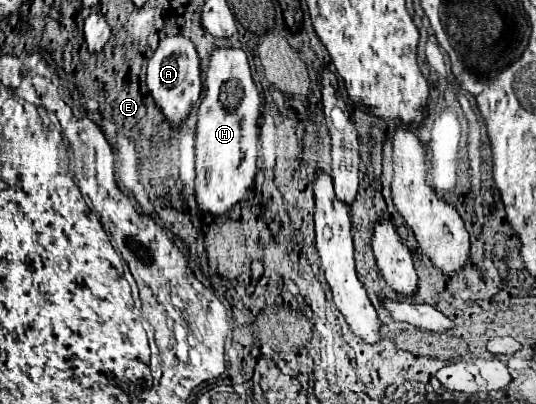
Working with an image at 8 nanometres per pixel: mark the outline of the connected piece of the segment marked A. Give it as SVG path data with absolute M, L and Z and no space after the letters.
M186 36L162 38L148 62L148 92L152 94L156 106L162 110L170 126L180 126L182 120L188 118L192 106L200 98L200 90L200 60L194 44Z

